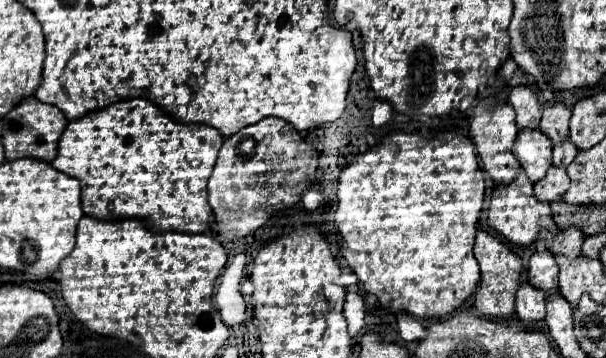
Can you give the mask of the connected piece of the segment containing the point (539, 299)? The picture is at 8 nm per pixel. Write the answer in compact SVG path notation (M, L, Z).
M521 284L517 290L517 316L527 326L533 326L535 322L545 318L545 292L533 288L531 284Z

